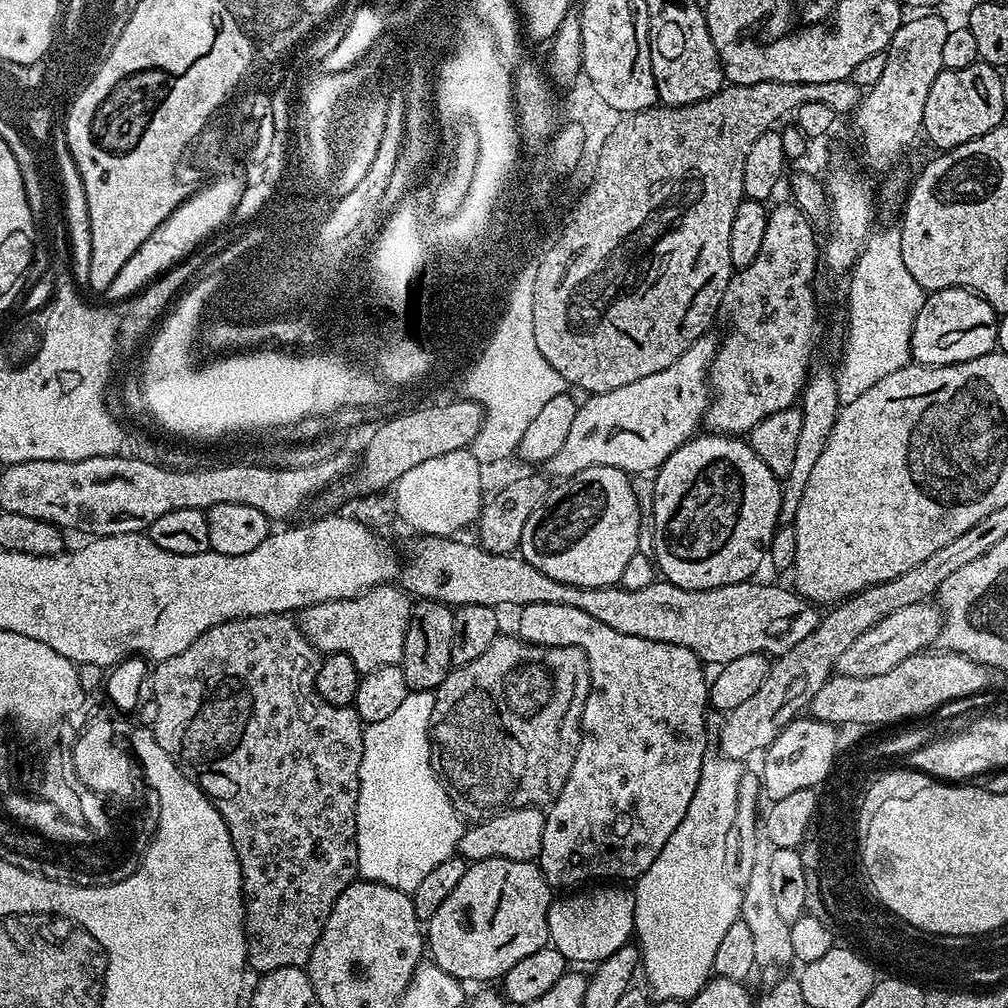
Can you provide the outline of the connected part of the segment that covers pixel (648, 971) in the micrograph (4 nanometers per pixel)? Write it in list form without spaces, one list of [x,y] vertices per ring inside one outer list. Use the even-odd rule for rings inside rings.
[[[719,754],[705,756],[702,762],[702,774],[698,778],[698,786],[694,790],[694,798],[690,798],[690,806],[686,810],[686,818],[682,818],[682,822],[678,822],[678,830],[674,830],[674,834],[670,834],[666,846],[662,846],[662,854],[658,854],[658,858],[654,858],[654,862],[650,862],[647,870],[636,877],[634,881],[634,936],[638,941],[642,957],[642,976],[648,979],[649,985],[647,984],[647,987],[656,1000],[682,1000],[687,1002],[692,999],[694,994],[698,994],[698,990],[702,990],[702,986],[713,975],[714,954],[717,952],[720,943],[722,943],[726,930],[730,930],[730,926],[734,926],[734,922],[740,919],[741,889],[736,888],[734,882],[730,882],[730,878],[726,878],[724,867],[726,866],[726,833],[730,831],[730,825],[734,823],[734,810],[738,806],[738,782],[743,778],[745,771],[745,765],[739,760],[731,760]]]

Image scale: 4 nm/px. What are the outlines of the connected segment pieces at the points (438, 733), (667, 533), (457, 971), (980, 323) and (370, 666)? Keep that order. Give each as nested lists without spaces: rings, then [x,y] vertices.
[[[516,634],[497,636],[474,662],[453,667],[435,689],[430,739],[440,782],[465,821],[479,822],[517,808],[547,806],[558,798],[578,754],[580,719],[591,688],[588,659],[581,648],[529,644]]]
[[[697,434],[691,440],[687,440],[678,450],[674,450],[674,454],[670,454],[670,458],[666,458],[666,462],[660,465],[655,476],[656,485],[652,488],[652,544],[656,547],[654,563],[659,575],[669,584],[682,586],[686,590],[710,590],[718,586],[730,586],[751,581],[755,577],[752,575],[759,570],[760,563],[765,563],[766,557],[769,555],[772,536],[775,535],[780,524],[782,480],[781,477],[772,473],[770,466],[766,466],[766,462],[762,462],[762,458],[758,458],[758,454],[754,454],[747,439],[719,434]]]
[[[510,858],[471,861],[450,898],[426,921],[431,963],[461,982],[499,981],[510,966],[549,943],[547,916],[554,901],[552,892],[553,885],[540,871],[539,863],[514,862]]]
[[[944,288],[925,295],[912,331],[912,360],[917,364],[961,364],[997,347],[998,313],[967,288]]]
[[[389,582],[378,584],[354,598],[318,602],[309,608],[301,608],[298,623],[304,637],[317,652],[346,654],[363,674],[387,664],[400,663],[402,646],[406,642],[406,626],[410,626],[412,605],[413,601],[403,588]]]

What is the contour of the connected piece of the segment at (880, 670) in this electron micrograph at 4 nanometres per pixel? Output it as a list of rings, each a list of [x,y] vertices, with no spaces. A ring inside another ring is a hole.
[[[935,603],[902,606],[902,610],[894,610],[894,614],[882,618],[878,626],[870,626],[866,634],[861,634],[851,646],[846,646],[846,651],[836,659],[836,672],[850,678],[871,678],[885,674],[903,659],[931,649],[940,639],[941,623],[942,613]]]

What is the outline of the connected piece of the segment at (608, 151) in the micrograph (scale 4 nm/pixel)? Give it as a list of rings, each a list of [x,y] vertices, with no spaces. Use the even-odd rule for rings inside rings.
[[[851,80],[838,82],[818,82],[817,84],[795,84],[794,82],[754,82],[753,84],[729,83],[720,91],[697,104],[680,107],[653,106],[645,112],[634,112],[625,115],[622,122],[611,132],[610,138],[603,143],[602,155],[590,168],[592,181],[575,197],[573,214],[567,231],[560,238],[560,243],[553,247],[548,244],[548,251],[539,264],[538,279],[534,287],[534,342],[538,342],[538,350],[542,350],[542,358],[562,374],[565,385],[581,388],[584,394],[595,394],[606,390],[618,390],[618,386],[630,386],[630,382],[638,382],[638,378],[646,378],[650,374],[658,374],[658,370],[666,370],[670,362],[678,362],[682,354],[686,354],[689,346],[709,331],[712,319],[717,319],[720,303],[726,294],[726,286],[733,274],[730,258],[730,228],[734,226],[734,214],[738,214],[738,206],[746,198],[742,170],[746,162],[746,154],[750,154],[750,146],[762,138],[766,131],[775,129],[785,119],[784,115],[795,113],[806,102],[822,102],[834,110],[837,117],[851,117],[860,105],[862,89]]]

